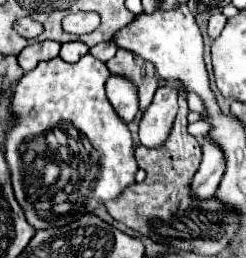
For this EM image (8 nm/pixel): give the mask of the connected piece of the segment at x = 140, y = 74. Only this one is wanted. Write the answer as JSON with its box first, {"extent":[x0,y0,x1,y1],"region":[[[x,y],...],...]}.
{"extent":[107,50,159,110],"region":[[[117,50],[117,54],[107,62],[107,68],[113,74],[123,74],[131,78],[139,90],[139,104],[141,110],[147,110],[147,106],[153,100],[153,94],[159,86],[157,70],[151,62],[145,62],[141,56],[135,56],[129,50]]]}

